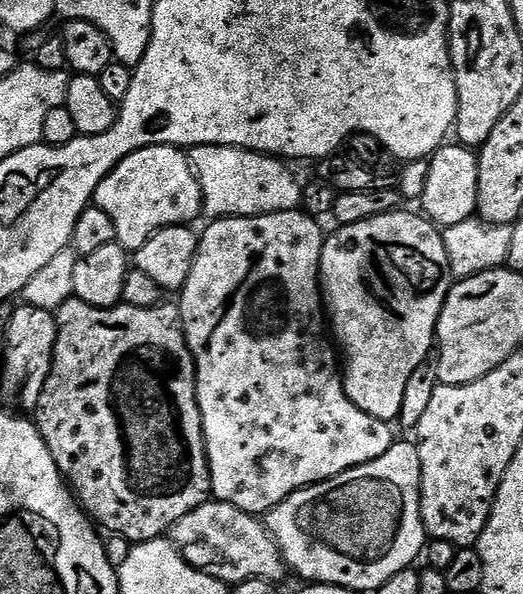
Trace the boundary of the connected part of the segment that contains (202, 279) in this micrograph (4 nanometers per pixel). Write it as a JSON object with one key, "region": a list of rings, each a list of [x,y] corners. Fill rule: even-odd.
{"region":[[[304,210],[214,219],[206,226],[205,233],[203,231],[200,233],[191,274],[187,274],[187,282],[179,290],[181,325],[185,327],[185,342],[189,345],[189,353],[193,355],[193,365],[197,367],[197,401],[209,459],[209,477],[213,487],[211,496],[214,501],[230,504],[244,512],[254,514],[269,512],[275,506],[279,506],[279,502],[283,502],[299,490],[335,478],[375,458],[383,458],[383,454],[387,454],[387,450],[391,450],[391,446],[395,443],[395,436],[389,429],[392,427],[386,421],[371,418],[371,414],[359,410],[359,406],[355,406],[355,402],[351,402],[351,398],[347,398],[345,393],[345,381],[342,369],[339,367],[339,356],[327,335],[327,316],[323,311],[323,293],[319,277],[321,251],[325,245],[326,233],[321,232],[317,224],[320,223]]]}

